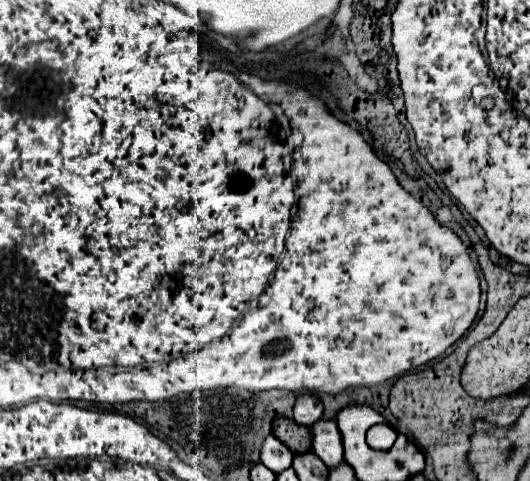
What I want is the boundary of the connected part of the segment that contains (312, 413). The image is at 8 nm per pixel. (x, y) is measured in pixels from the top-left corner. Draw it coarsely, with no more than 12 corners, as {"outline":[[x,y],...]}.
{"outline":[[300,395],[294,421],[312,427],[322,417],[316,395]]}

